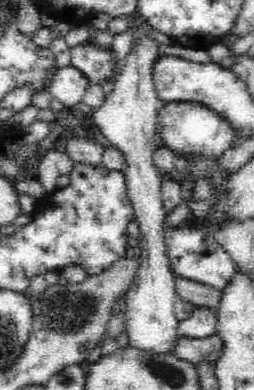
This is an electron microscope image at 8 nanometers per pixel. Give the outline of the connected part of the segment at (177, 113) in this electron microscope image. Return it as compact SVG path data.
M161 102L159 122L156 127L156 133L161 135L163 144L178 155L184 152L200 152L204 156L220 157L237 141L236 135L232 134L230 124L200 103Z

